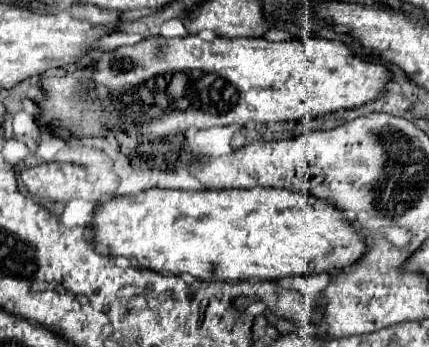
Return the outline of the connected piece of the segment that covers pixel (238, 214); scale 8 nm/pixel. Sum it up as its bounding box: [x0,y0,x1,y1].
[94,189,366,281]

